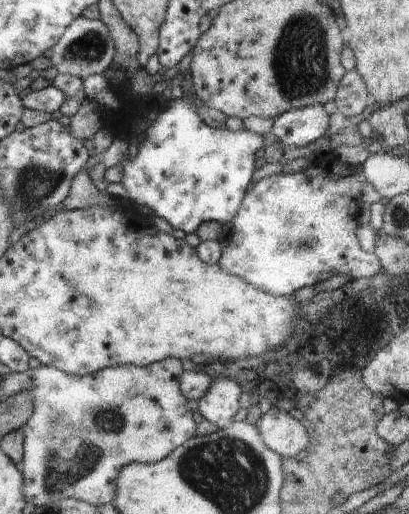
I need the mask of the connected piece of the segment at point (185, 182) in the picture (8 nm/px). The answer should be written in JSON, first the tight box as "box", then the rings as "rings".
{"box":[122,96,264,234],"rings":[[[186,96],[169,101],[167,111],[161,113],[145,131],[145,138],[138,144],[138,154],[132,161],[123,162],[122,184],[128,191],[128,202],[135,201],[150,207],[155,215],[166,219],[174,228],[187,234],[197,231],[201,223],[217,221],[230,223],[248,191],[254,163],[264,149],[262,134],[242,130],[213,129],[198,116],[194,104]]]}

